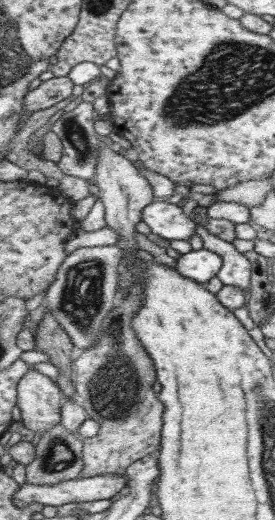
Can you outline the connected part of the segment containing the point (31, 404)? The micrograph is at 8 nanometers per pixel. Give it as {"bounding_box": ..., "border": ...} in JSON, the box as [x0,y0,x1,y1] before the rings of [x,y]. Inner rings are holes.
{"bounding_box":[17,366,62,433],"border":[[[30,366],[17,387],[17,405],[23,426],[34,433],[50,431],[50,427],[60,423],[62,404],[61,388],[48,376]]]}

